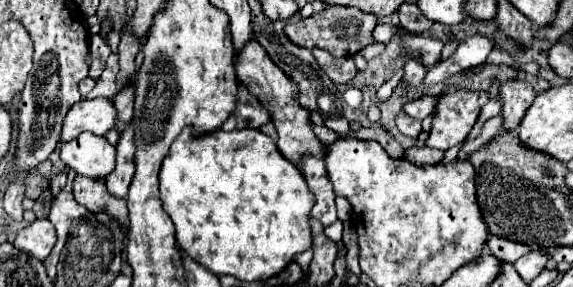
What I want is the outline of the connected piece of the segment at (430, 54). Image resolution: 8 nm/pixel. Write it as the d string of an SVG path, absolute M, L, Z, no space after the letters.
M404 30L398 32L404 46L406 48L412 48L420 54L420 58L424 60L424 66L426 68L432 68L436 66L440 60L442 60L442 42L436 40L436 38L424 38L424 36L414 36L414 34L408 34Z

